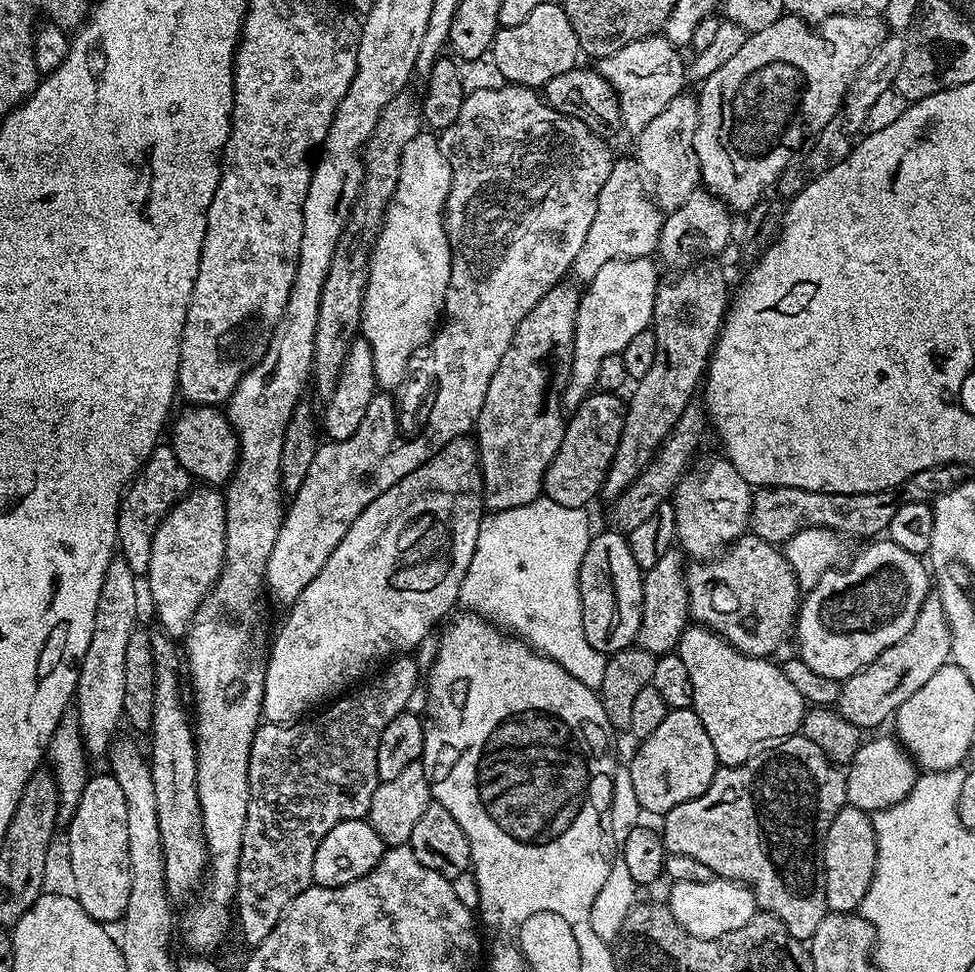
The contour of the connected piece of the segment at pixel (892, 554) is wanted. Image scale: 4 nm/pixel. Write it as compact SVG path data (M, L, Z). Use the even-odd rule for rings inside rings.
M876 538L865 544L868 545L852 561L830 568L814 587L807 589L794 629L795 643L800 643L799 660L825 678L841 682L872 664L882 650L890 650L890 646L902 642L914 630L914 622L930 595L930 568L921 557L902 550L902 546L887 538Z

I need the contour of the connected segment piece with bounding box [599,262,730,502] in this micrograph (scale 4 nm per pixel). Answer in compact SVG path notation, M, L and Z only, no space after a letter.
M693 262L676 274L669 284L661 283L654 298L654 314L650 325L650 335L654 341L654 351L647 361L648 369L644 377L636 384L632 397L627 397L624 410L624 425L622 438L616 447L614 458L608 467L604 485L600 488L599 499L611 502L618 498L652 463L652 457L660 451L672 427L682 418L682 410L693 403L696 387L701 387L708 370L708 361L712 359L712 350L716 346L716 338L720 335L720 328L724 325L724 314L728 311L730 292L728 296L728 280L724 272L716 264L700 264Z

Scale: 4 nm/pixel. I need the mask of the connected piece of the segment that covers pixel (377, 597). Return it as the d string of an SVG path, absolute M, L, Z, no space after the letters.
M459 436L452 440L442 450L438 450L418 470L406 474L386 494L378 494L358 518L354 518L354 526L346 530L346 538L334 546L334 554L326 558L326 566L318 570L314 582L298 594L296 601L287 609L288 617L280 628L280 633L275 633L270 644L270 651L266 656L266 669L264 671L264 711L263 719L269 724L295 724L297 720L305 715L307 708L315 704L327 705L335 701L341 694L347 693L353 686L359 685L365 679L364 675L371 670L375 664L383 665L401 654L415 653L415 648L427 638L432 632L432 627L447 614L453 607L457 607L460 599L460 587L462 578L466 578L466 570L470 566L470 558L474 558L474 546L478 542L478 530L482 519L484 508L484 479L480 477L480 451L476 448L475 439L468 436Z

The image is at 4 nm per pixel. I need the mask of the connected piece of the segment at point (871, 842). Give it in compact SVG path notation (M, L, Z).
M851 806L838 810L834 822L830 822L830 830L826 830L822 847L829 912L856 912L862 898L866 898L866 890L870 890L878 862L878 842L871 815Z

